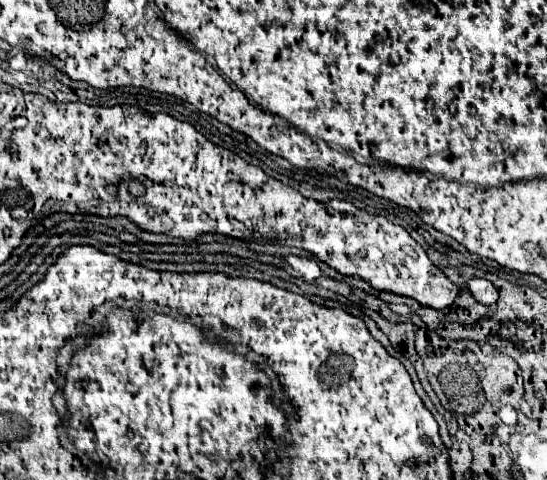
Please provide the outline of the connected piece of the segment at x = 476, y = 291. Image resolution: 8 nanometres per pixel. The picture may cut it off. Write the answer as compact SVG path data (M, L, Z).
M474 277L467 282L467 288L479 303L485 306L497 306L499 290L489 280Z

